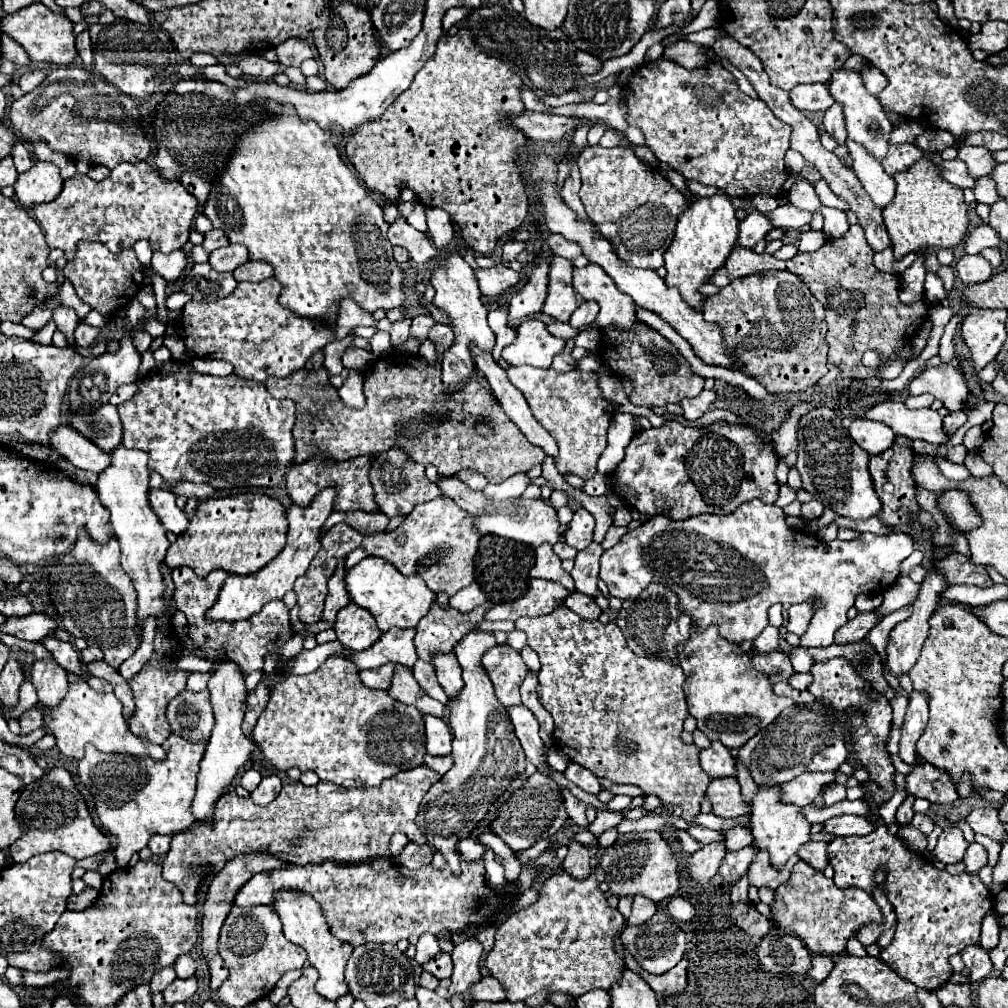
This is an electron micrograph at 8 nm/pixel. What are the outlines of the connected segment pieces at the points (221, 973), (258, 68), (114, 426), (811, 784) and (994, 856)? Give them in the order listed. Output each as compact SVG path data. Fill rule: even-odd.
M244 854L244 856L236 856L232 858L224 870L210 882L208 886L208 894L206 894L206 902L204 902L204 918L202 918L202 954L206 956L208 960L208 968L210 968L210 988L212 990L218 990L220 984L226 980L228 976L228 968L224 966L220 954L218 954L218 934L220 934L220 928L234 904L234 896L238 894L238 890L258 872L264 872L264 870L272 870L272 868L280 868L284 866L282 860L274 858L274 856L268 856L268 854Z
M220 56L218 58L220 64L228 66L228 64L238 64L242 68L242 72L250 78L262 78L262 80L272 80L278 72L280 72L280 64L278 62L268 62L262 56L246 56L242 60L232 60L232 56Z
M112 404L98 406L88 414L72 414L68 410L66 424L104 452L112 452L116 450L116 446L122 444L122 422L116 406Z
M800 774L798 778L782 784L782 798L788 804L796 806L808 806L816 800L816 796L822 792L824 786L836 782L836 774Z
M976 834L976 842L982 844L982 846L986 848L986 852L988 852L988 866L994 868L996 862L998 862L998 856L1000 856L1000 848L1002 848L1002 844L998 844L998 842L994 842L992 838L982 836L982 834Z

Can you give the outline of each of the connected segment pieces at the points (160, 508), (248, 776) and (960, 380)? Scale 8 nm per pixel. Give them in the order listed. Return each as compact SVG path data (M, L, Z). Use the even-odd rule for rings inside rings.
M148 490L148 502L154 510L154 514L158 516L158 520L162 522L162 526L180 536L186 528L188 528L188 518L186 514L176 506L176 496L168 490Z
M250 768L250 770L246 770L246 772L244 772L244 776L240 778L240 784L242 784L248 792L252 792L252 790L260 784L260 780L262 780L262 774L260 774L258 770Z
M940 364L936 368L922 370L908 386L910 396L930 392L934 394L950 412L964 410L968 398L968 386L962 370L952 364Z

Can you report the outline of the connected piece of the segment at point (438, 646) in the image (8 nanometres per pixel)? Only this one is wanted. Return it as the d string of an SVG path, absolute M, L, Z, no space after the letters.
M434 598L432 610L420 620L416 628L416 650L422 660L430 660L436 652L452 652L452 646L468 632L476 630L484 622L484 610L488 602L472 612L458 612L452 606L440 606Z

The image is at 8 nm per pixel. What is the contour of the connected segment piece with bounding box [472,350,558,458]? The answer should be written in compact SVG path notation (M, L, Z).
M472 350L472 360L476 362L476 368L486 376L488 384L492 386L494 396L502 404L508 418L522 430L526 440L530 444L542 448L548 456L556 458L556 454L558 454L556 440L552 440L548 436L548 432L544 430L544 426L540 426L536 422L526 398L520 394L520 390L516 386L510 384L506 372L494 362L492 354L484 354L484 350Z

